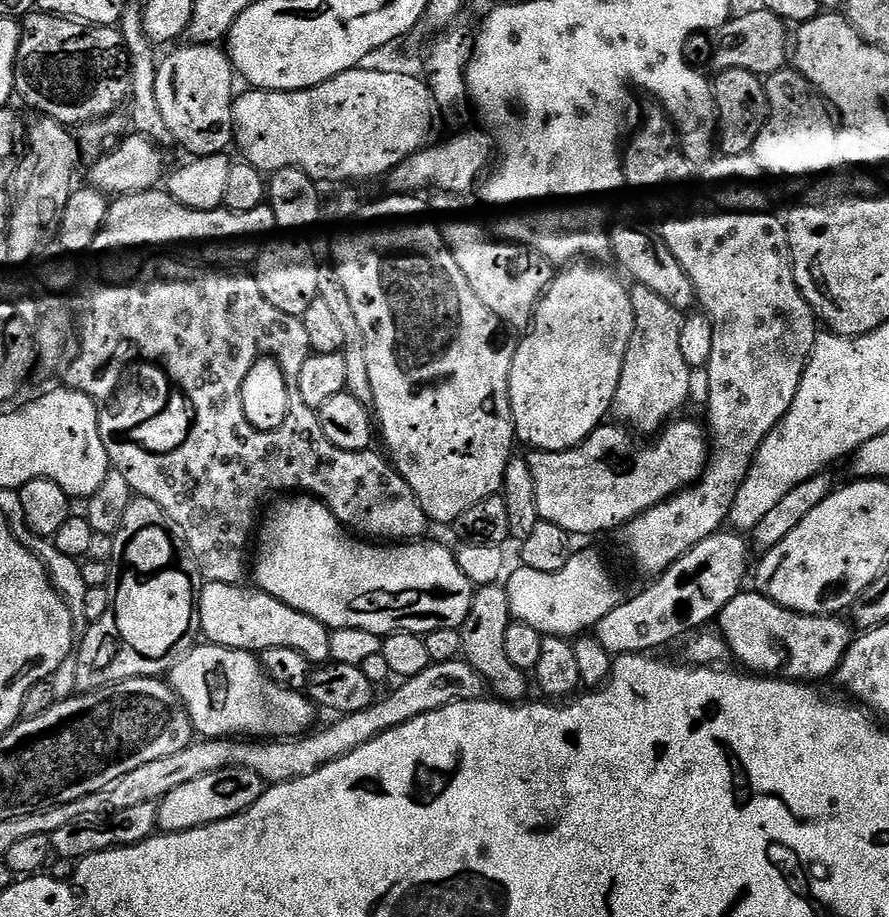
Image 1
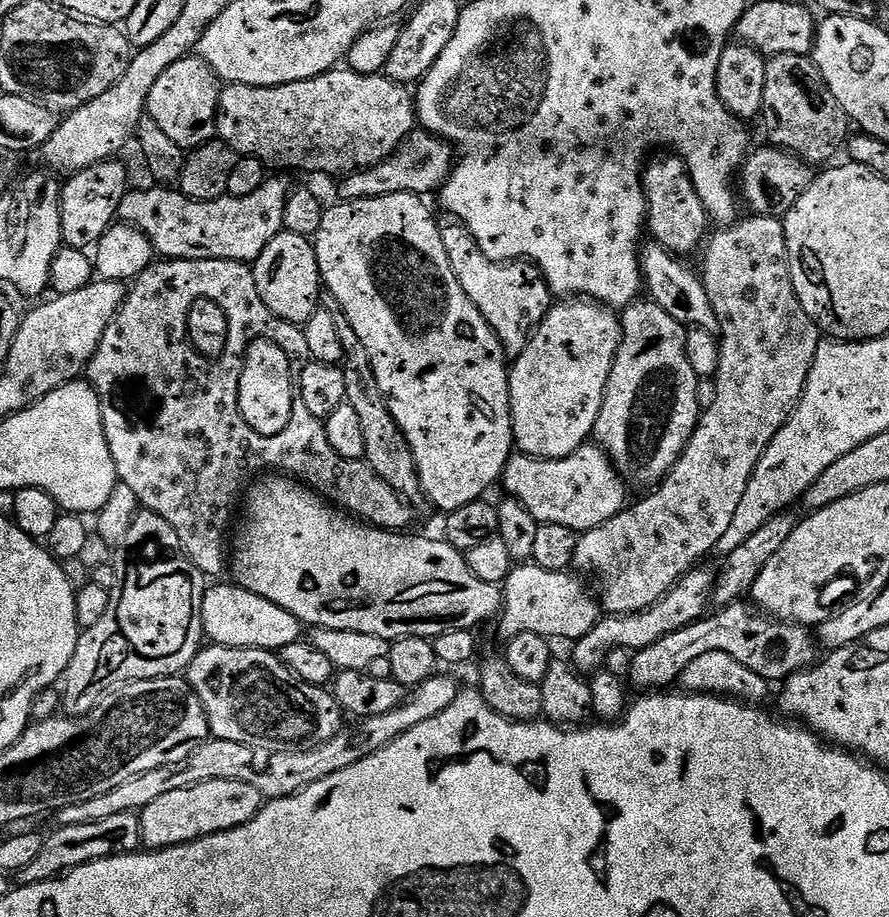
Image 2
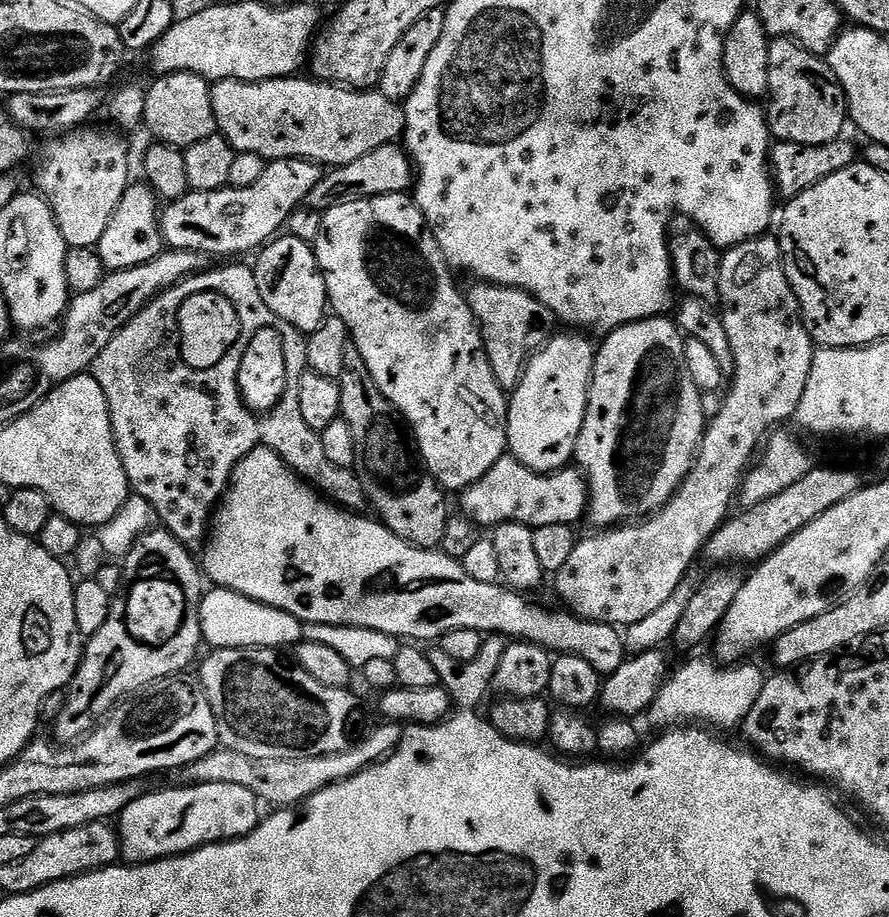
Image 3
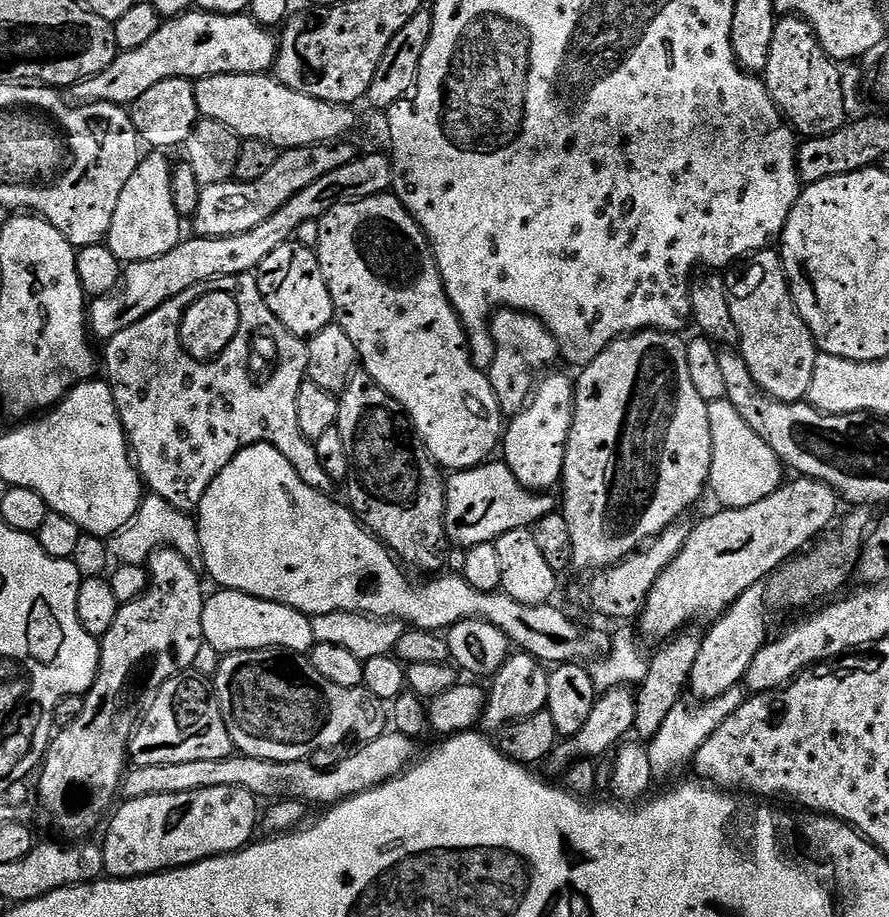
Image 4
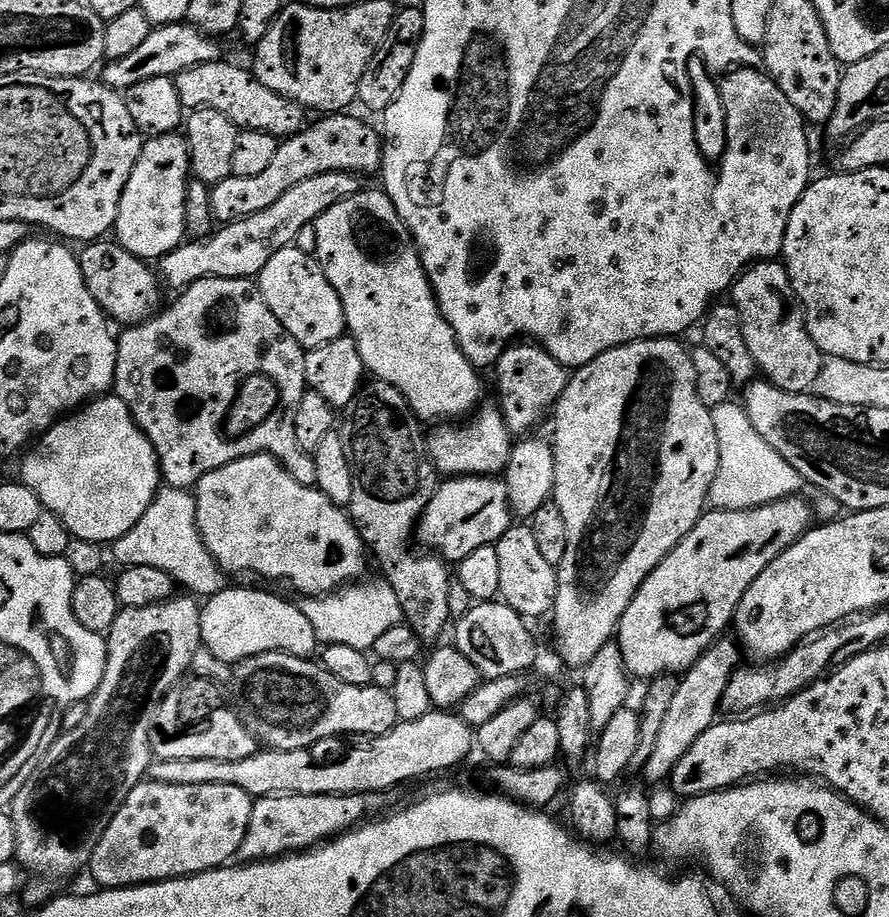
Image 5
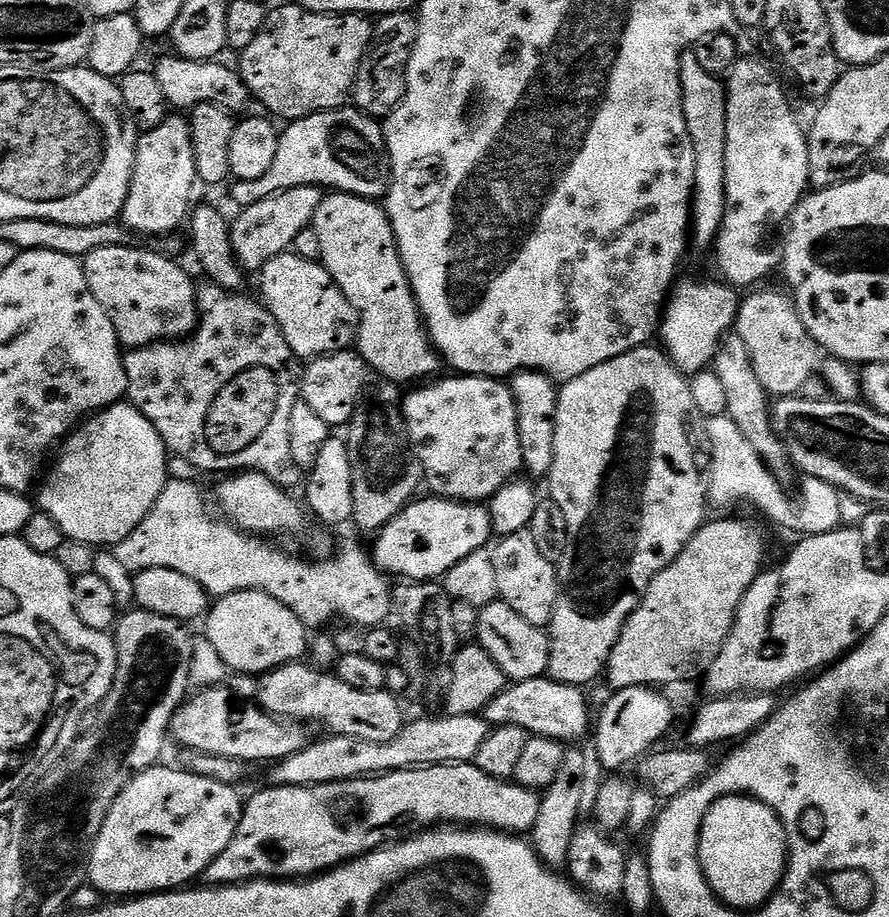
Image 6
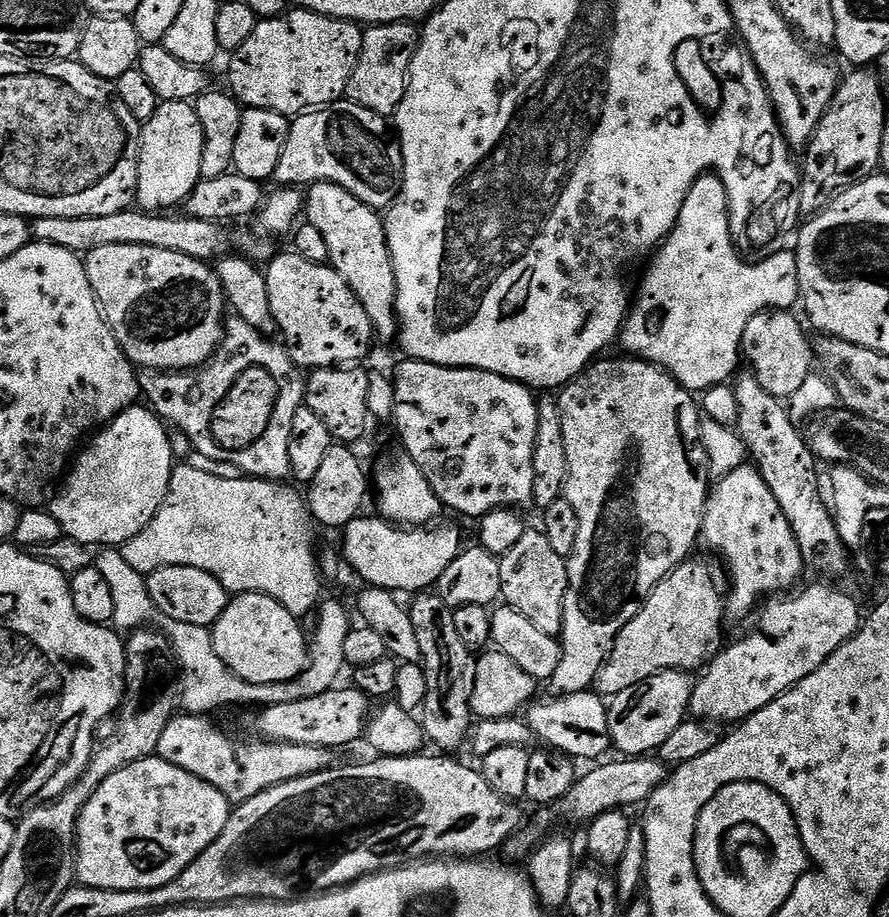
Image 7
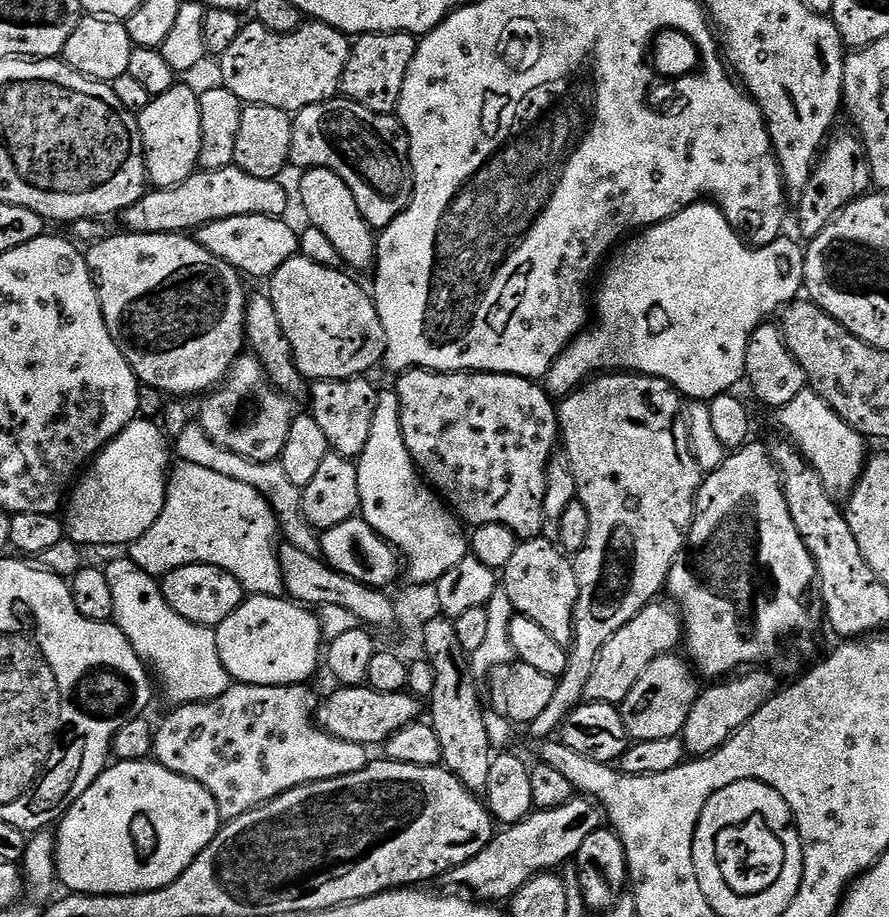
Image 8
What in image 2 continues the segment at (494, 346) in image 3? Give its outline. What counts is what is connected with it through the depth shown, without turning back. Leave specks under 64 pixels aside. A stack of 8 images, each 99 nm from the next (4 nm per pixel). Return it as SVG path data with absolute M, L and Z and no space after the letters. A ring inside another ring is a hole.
M448 222L441 227L442 246L446 246L446 258L450 258L450 270L454 270L454 278L466 290L466 298L478 306L482 318L494 330L504 347L504 355L508 358L520 356L526 350L533 332L544 321L544 315L554 303L554 297L544 275L531 262L509 262L499 264L488 260L470 234L470 230L459 222Z

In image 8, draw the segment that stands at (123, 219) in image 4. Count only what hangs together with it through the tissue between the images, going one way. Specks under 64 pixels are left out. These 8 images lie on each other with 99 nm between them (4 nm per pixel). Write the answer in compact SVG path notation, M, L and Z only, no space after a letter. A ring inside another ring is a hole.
M183 82L177 83L166 94L152 97L152 101L138 114L142 146L144 147L144 165L148 168L148 179L152 188L173 188L197 171L202 150L202 110L197 89L187 88Z

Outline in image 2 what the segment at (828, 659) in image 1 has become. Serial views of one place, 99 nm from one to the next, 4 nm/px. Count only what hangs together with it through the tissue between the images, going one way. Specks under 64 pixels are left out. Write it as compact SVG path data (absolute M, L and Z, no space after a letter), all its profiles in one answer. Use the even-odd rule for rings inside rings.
M737 602L717 607L711 614L695 620L690 626L666 634L658 638L658 642L639 649L631 657L626 673L627 683L631 687L633 684L634 687L641 688L639 691L644 694L653 690L671 689L679 681L682 670L690 666L690 662L702 658L702 654L715 652L730 654L730 658L742 662L746 670L769 682L783 682L795 672L811 668L817 663L818 640L813 633L812 636L808 633L811 631L807 627L774 620L761 614L755 607L745 604Z

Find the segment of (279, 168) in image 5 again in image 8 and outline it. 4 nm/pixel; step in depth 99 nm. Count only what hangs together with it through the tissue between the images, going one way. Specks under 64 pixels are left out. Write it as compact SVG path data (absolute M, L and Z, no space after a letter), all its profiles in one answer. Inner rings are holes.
M347 98L328 100L325 104L306 106L295 113L292 129L294 142L290 146L293 158L308 156L308 164L314 168L329 168L354 194L354 202L358 202L358 210L362 210L362 218L374 230L382 230L408 208L412 195L416 189L416 182L412 174L412 159L408 153L408 135L395 115L366 110L358 102Z

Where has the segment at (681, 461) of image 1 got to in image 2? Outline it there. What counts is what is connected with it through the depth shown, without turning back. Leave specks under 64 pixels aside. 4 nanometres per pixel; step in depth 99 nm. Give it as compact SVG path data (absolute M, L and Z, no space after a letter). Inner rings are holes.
M592 442L583 444L574 454L557 460L540 460L536 456L514 454L504 467L503 484L505 490L508 491L505 493L518 501L535 518L537 524L566 526L571 532L577 534L602 526L602 522L614 518L614 514L618 514L629 503L629 485L624 483L623 478L612 467L611 458Z

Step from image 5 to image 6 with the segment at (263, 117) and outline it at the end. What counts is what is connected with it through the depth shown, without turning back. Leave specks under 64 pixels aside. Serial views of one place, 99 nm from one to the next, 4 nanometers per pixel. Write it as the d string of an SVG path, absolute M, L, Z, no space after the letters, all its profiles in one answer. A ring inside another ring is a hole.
M175 54L164 56L154 65L166 102L172 110L190 110L199 104L218 104L233 114L240 114L250 104L250 93L235 67L227 68L216 60L187 60ZM184 108L184 109L180 109ZM241 111L241 112L240 112ZM240 112L240 113L239 113Z

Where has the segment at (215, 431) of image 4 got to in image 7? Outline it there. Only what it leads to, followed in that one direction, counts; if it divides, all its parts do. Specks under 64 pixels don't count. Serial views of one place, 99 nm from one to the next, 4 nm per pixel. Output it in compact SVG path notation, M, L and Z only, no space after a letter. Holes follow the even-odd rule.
M232 318L225 323L224 341L220 343L220 349L212 355L207 364L187 372L153 372L145 371L140 376L140 390L143 399L147 401L153 412L161 420L167 422L173 429L184 432L184 436L193 445L195 451L206 454L206 458L214 458L218 462L226 462L230 466L238 466L238 470L245 477L256 477L260 480L284 482L292 475L290 470L290 422L294 422L294 410L302 406L280 406L270 422L270 430L264 434L264 438L256 444L254 450L248 450L244 454L224 454L212 446L208 424L212 410L220 396L228 390L236 374L240 374L242 368L260 364L272 368L274 364L291 362L288 349L283 343L264 336L250 322L242 322L239 318Z

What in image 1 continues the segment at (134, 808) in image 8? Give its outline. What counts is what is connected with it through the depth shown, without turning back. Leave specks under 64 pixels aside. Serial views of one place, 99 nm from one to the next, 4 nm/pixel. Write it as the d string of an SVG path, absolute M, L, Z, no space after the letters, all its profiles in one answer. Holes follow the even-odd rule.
M223 768L210 774L202 774L202 778L194 778L194 782L186 782L175 790L170 790L156 804L156 827L161 833L185 832L201 828L214 822L222 822L231 816L242 814L266 790L264 780L245 768Z

